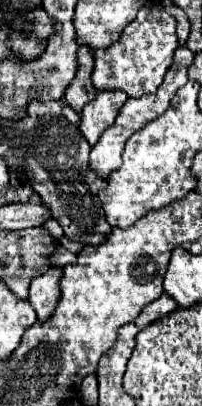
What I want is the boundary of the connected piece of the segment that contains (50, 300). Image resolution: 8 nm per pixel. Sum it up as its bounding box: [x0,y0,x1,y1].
[28,268,62,322]

